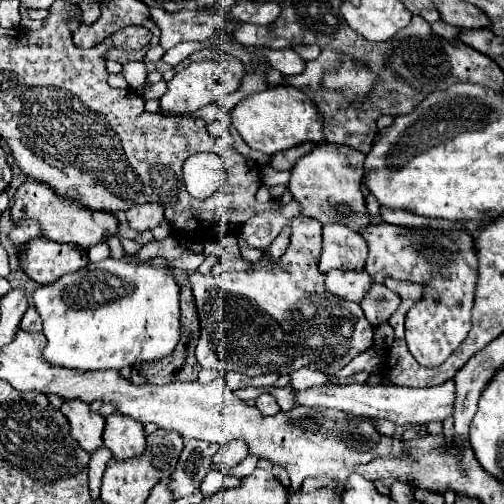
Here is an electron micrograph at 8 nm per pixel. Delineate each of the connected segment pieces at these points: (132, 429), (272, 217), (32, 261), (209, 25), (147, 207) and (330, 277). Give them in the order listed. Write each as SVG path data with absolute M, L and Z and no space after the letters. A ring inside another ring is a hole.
M112 413L106 417L104 445L112 451L116 459L138 457L146 449L146 435L142 423L122 413Z
M290 201L288 205L282 205L280 209L264 211L254 215L242 225L242 239L256 249L266 251L270 243L278 237L282 227L286 227L294 217L300 215L300 205L296 201Z
M48 237L34 239L26 245L20 265L28 277L40 285L58 281L62 275L78 271L88 265L88 255L82 253L76 245L54 243Z
M155 7L150 8L149 17L160 28L160 45L164 49L182 41L204 41L228 27L226 13L220 9L170 13Z
M144 203L144 205L136 205L132 209L126 211L128 223L132 229L136 231L146 231L146 229L154 229L160 225L160 221L164 219L164 207L158 203Z
M332 269L326 273L326 289L342 299L360 303L364 293L372 287L372 279L366 271L340 271Z

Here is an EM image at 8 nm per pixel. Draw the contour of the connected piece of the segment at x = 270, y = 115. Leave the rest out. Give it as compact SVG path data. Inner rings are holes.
M286 85L272 87L240 101L232 111L232 123L238 129L240 137L248 143L248 147L266 155L274 155L306 141L320 143L324 131L324 119L320 117L320 111L312 103L312 99L306 97L300 89Z

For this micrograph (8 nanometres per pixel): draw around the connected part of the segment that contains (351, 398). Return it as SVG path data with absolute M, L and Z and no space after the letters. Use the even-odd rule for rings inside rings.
M446 381L438 387L428 389L412 389L412 387L398 387L398 385L368 385L368 383L346 383L346 385L324 385L324 387L308 387L304 391L294 391L296 405L304 407L320 407L320 409L336 409L356 417L368 419L386 419L396 425L404 423L430 423L430 421L444 421L454 411L454 381Z

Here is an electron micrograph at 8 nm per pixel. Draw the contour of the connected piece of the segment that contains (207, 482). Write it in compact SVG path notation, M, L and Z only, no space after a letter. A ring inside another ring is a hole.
M210 469L208 475L204 477L202 485L200 485L200 491L202 491L202 495L206 497L206 495L214 495L214 493L218 493L220 489L234 487L234 485L238 485L238 483L240 483L238 477L234 477L234 475L224 475L224 473L216 471L216 469Z

